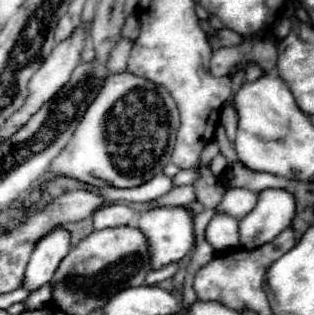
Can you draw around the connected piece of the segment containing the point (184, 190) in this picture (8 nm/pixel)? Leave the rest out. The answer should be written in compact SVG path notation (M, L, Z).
M182 185L171 190L166 195L151 202L151 208L164 206L185 206L195 199L195 191L191 185Z

